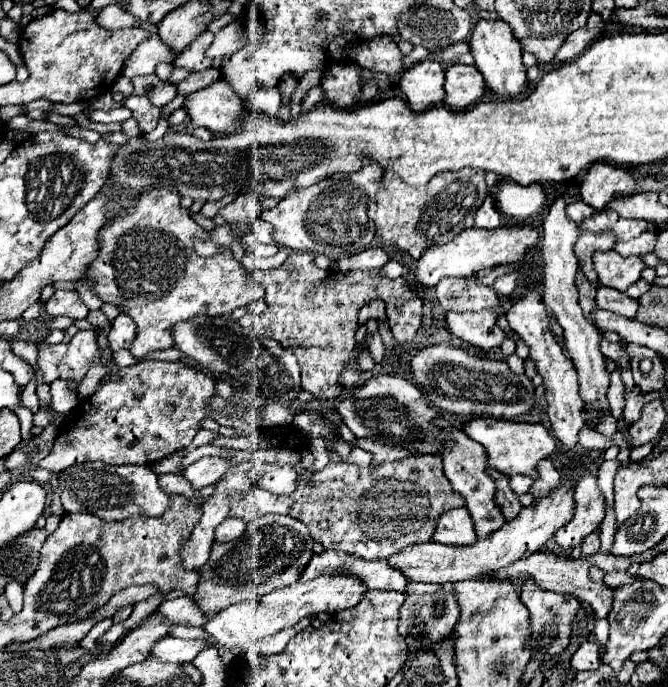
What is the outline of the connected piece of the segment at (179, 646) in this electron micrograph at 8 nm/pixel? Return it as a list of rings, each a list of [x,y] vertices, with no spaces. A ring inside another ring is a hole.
[[[164,636],[164,640],[158,640],[152,648],[152,656],[156,656],[160,662],[172,662],[172,664],[186,664],[196,658],[198,652],[212,646],[206,640],[180,640],[174,636]]]

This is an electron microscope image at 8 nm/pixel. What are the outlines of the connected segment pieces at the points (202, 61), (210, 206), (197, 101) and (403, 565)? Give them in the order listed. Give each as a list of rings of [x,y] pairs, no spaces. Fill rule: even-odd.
[[[204,32],[200,34],[184,52],[180,52],[174,60],[174,66],[180,66],[180,68],[186,68],[188,72],[200,72],[200,70],[206,70],[210,68],[212,60],[206,58],[206,50],[208,46],[212,44],[212,38],[214,34],[212,32]]]
[[[228,194],[228,196],[224,196],[224,198],[220,198],[220,200],[216,200],[216,202],[206,202],[204,206],[202,206],[202,214],[206,216],[206,218],[214,218],[216,214],[218,214],[218,210],[220,208],[224,208],[228,202],[232,202],[234,200],[234,196],[232,194]]]
[[[218,80],[186,96],[184,110],[194,126],[208,128],[218,136],[232,132],[240,124],[240,116],[244,116],[242,100],[226,80]]]
[[[566,462],[564,464],[564,476],[562,476],[562,482],[544,498],[536,498],[532,506],[526,506],[520,510],[520,514],[512,520],[512,522],[506,522],[500,530],[492,532],[490,536],[486,538],[478,538],[474,544],[470,546],[446,546],[446,544],[438,544],[438,542],[424,542],[424,544],[412,544],[400,552],[396,552],[394,556],[390,556],[386,562],[390,568],[396,568],[400,570],[408,580],[412,582],[438,582],[438,584],[444,584],[444,582],[460,582],[460,580],[468,580],[468,578],[476,578],[480,574],[486,574],[490,570],[500,570],[500,568],[506,568],[508,564],[516,562],[516,560],[522,560],[522,558],[528,558],[530,554],[534,552],[540,552],[544,548],[544,544],[554,536],[554,532],[558,528],[562,528],[564,524],[568,524],[574,516],[574,480],[570,476],[570,468],[572,468],[572,462]]]

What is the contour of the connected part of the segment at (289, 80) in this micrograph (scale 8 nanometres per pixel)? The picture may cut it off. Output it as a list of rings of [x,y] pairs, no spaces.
[[[292,74],[282,76],[282,80],[280,80],[280,84],[278,84],[280,94],[282,94],[282,96],[286,96],[286,98],[290,98],[290,96],[292,96],[292,92],[296,90],[296,84],[298,84],[298,78],[296,78],[296,76],[292,76]]]

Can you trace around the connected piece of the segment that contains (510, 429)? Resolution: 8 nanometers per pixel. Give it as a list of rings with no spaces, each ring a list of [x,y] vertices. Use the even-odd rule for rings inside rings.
[[[474,418],[466,422],[462,430],[466,432],[466,436],[472,436],[472,440],[484,446],[488,466],[498,470],[504,476],[528,474],[536,478],[536,464],[542,458],[548,458],[556,448],[556,440],[548,434],[548,430],[542,424],[512,422],[512,420],[500,420],[500,418]]]

